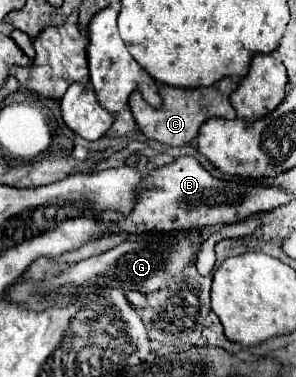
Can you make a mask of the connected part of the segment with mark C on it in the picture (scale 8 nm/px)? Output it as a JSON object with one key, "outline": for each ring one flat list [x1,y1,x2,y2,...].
{"outline":[[230,77,218,81,212,87,206,89,180,89,180,87,170,87,170,85,160,85,160,95,164,105,160,109,152,109,140,93,132,93,130,97,130,111,140,127,140,131,154,141,160,141,164,145,170,147,178,147,178,145,188,145,194,141,194,137,198,135,200,125,210,119,210,117,222,117,222,119,234,119,234,107,230,105,230,95,232,91,236,91,238,83,234,83]]}

